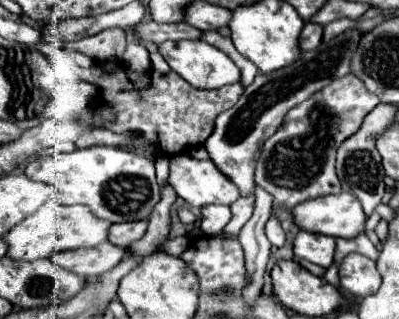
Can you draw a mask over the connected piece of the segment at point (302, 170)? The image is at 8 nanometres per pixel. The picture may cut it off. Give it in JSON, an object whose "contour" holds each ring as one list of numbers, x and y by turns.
{"contour":[[346,75,292,107,278,131,266,139,256,163,256,185,274,197,272,207,292,215,292,209,304,201,340,193,340,181,334,169,336,149,346,137,360,129,362,119,378,103,378,97,368,93,362,81]]}

